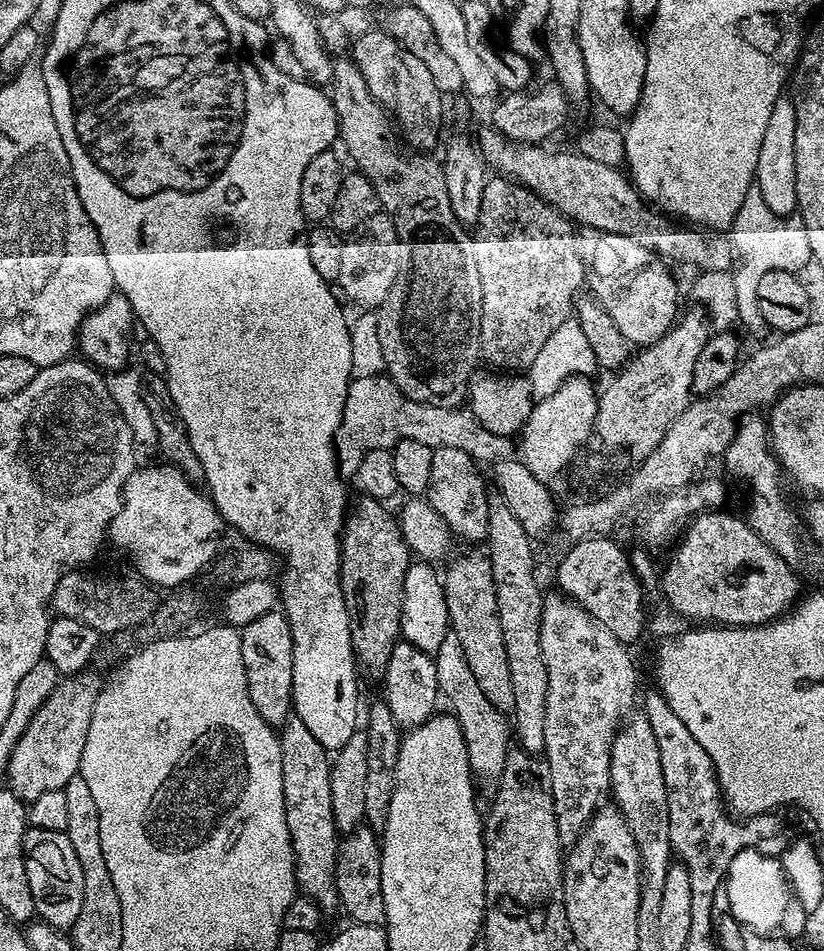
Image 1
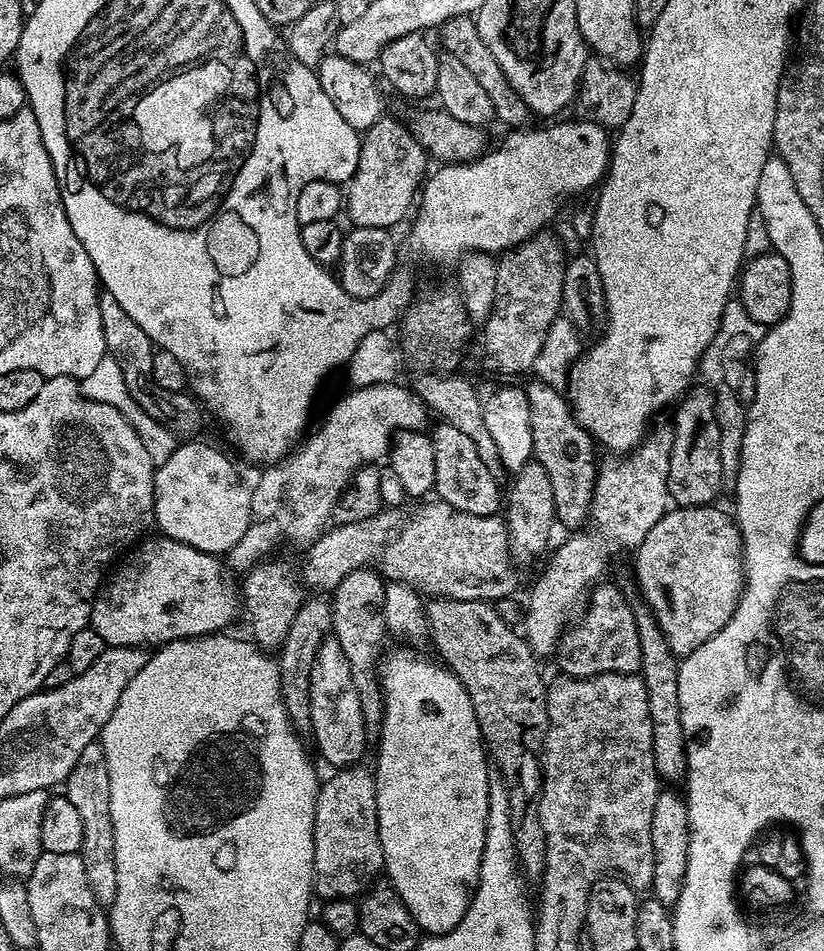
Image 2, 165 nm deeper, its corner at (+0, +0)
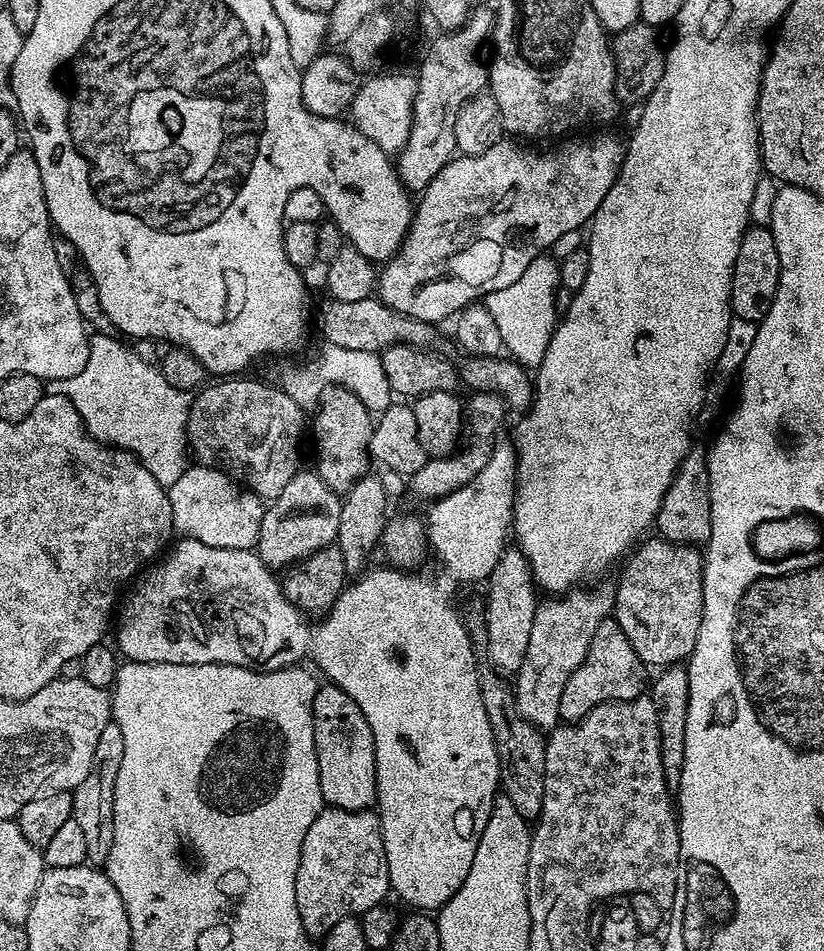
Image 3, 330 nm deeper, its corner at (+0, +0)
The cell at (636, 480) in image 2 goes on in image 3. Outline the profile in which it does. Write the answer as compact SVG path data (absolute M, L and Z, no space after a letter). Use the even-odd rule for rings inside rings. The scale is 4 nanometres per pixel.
M610 583L580 586L548 601L537 603L534 627L530 629L530 646L526 658L514 680L516 708L526 722L541 730L551 730L561 723L558 702L562 702L562 689L570 682L570 674L582 666L582 658L590 650L594 630L613 615L616 590Z

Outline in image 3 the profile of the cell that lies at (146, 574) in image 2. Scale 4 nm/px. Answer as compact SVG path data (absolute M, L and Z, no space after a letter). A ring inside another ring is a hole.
M497 439L494 450L490 454L490 462L486 462L486 466L482 466L482 474L470 478L470 482L466 482L466 486L454 490L448 496L440 497L429 507L432 509L429 510L428 516L426 515L428 546L434 560L436 556L437 562L440 563L440 568L434 569L433 572L401 570L391 566L373 567L371 570L365 571L359 578L353 579L345 587L344 593L334 601L332 607L319 617L320 624L308 624L309 617L289 602L277 573L273 569L267 568L255 551L247 548L242 550L215 548L206 546L206 542L180 538L167 549L163 559L152 566L157 566L157 568L149 567L143 574L135 577L134 583L127 589L128 597L126 597L126 592L114 620L117 644L115 647L125 661L137 660L147 664L233 664L243 668L254 668L258 672L273 672L279 668L299 665L309 656L324 671L323 679L325 681L346 690L346 694L350 694L350 698L354 698L358 710L362 710L374 738L375 807L378 809L380 833L386 850L388 883L395 895L397 892L406 903L413 904L416 907L413 909L416 910L432 910L428 908L439 910L446 902L450 902L450 898L454 898L454 894L458 894L462 882L466 882L466 874L470 874L470 866L474 866L474 850L478 850L478 838L482 838L482 830L486 830L486 818L490 818L492 803L496 801L500 788L500 759L494 736L491 733L490 722L487 721L486 707L483 705L482 690L480 689L482 669L480 670L476 665L478 648L468 632L465 617L460 617L460 612L456 609L456 595L459 594L463 584L476 584L479 580L480 583L487 581L488 577L492 575L494 566L499 562L500 555L504 553L506 547L504 539L507 536L509 539L510 536L512 511L516 501L516 449L511 439L504 439Z

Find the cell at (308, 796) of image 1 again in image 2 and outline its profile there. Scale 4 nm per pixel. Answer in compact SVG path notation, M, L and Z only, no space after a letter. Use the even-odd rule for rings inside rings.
M320 594L309 595L305 599L304 605L298 610L298 614L294 614L294 622L290 622L290 634L286 634L283 644L278 649L280 697L286 706L286 714L290 718L293 728L300 734L308 734L312 730L310 678L314 670L314 662L318 658L318 650L322 646L322 642L329 639L331 631L331 599Z

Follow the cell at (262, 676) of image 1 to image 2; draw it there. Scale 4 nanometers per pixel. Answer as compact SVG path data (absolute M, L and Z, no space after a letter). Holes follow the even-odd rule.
M268 558L247 569L245 580L242 580L242 604L248 608L248 620L252 623L251 639L261 650L276 650L283 644L286 634L290 634L290 622L294 622L294 614L304 605L305 589L297 569L292 569L288 560Z

